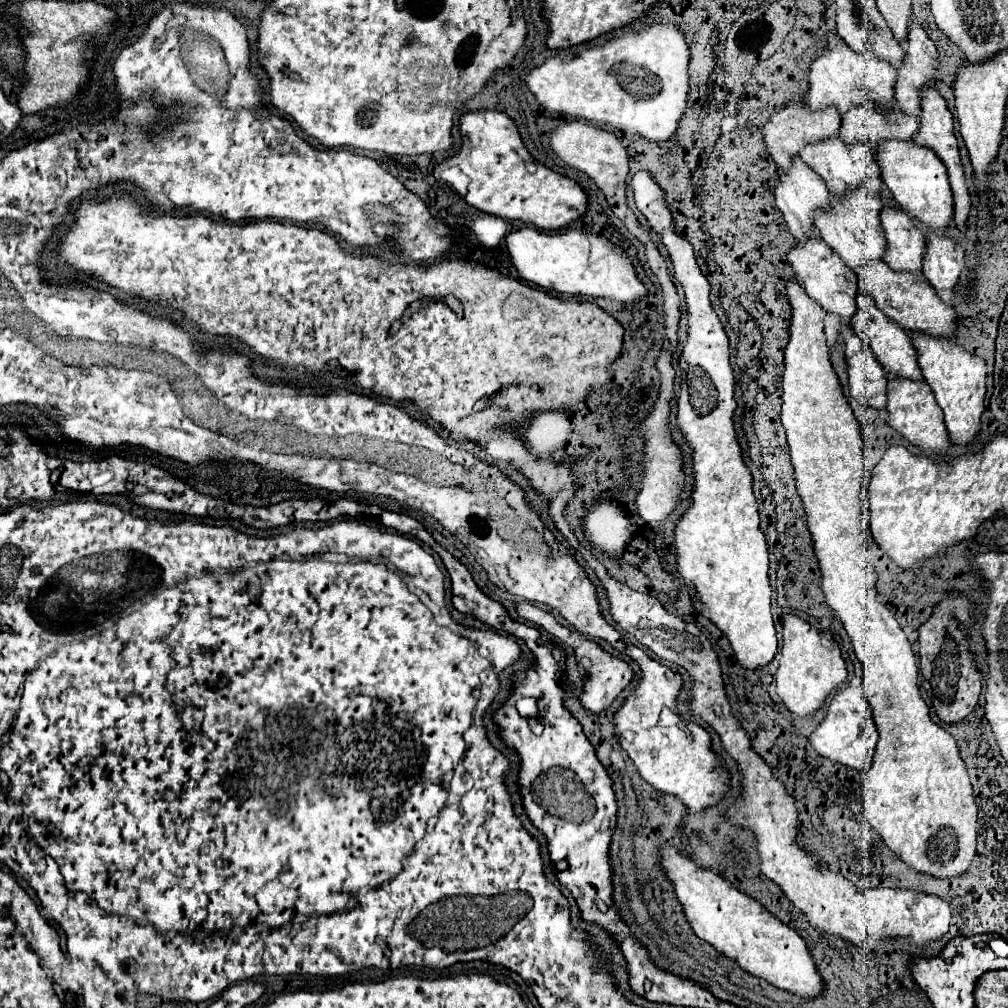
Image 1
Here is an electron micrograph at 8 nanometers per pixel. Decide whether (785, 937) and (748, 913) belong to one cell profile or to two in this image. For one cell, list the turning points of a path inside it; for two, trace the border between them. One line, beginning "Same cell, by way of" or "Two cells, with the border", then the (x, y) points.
Same cell, by way of (786, 936)

